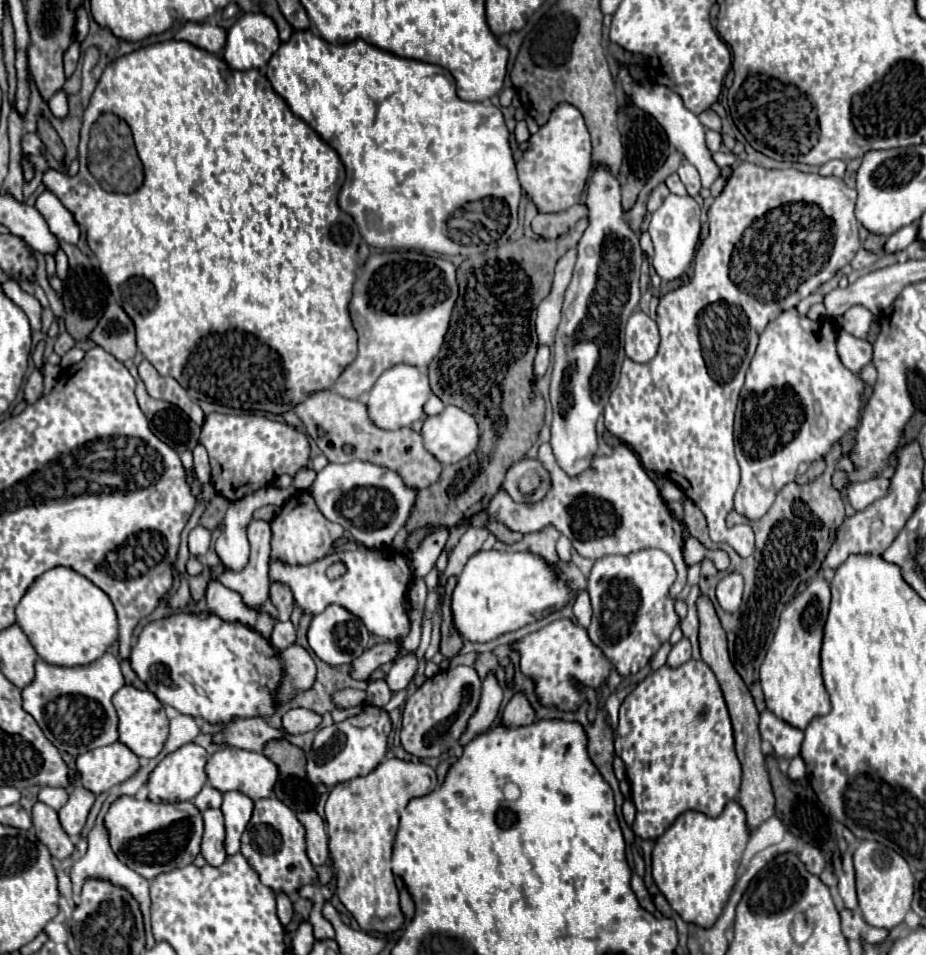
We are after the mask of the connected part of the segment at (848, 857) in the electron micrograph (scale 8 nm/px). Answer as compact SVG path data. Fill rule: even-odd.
M850 850L842 854L842 862L844 862L844 876L840 876L838 880L838 890L840 896L844 898L844 906L854 910L858 906L856 900L856 886L854 886L854 866L852 866L852 854Z

